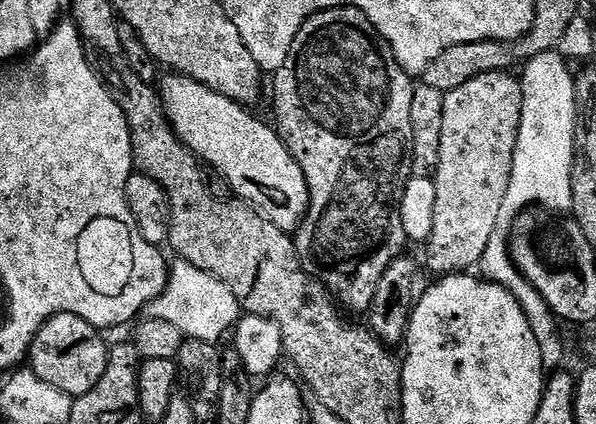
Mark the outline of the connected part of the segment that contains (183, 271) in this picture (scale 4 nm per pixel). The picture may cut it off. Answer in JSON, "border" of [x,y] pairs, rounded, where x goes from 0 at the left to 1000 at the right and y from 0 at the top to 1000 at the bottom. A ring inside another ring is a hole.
{"border":[[[297,608],[282,642],[279,682],[263,705],[250,715],[245,743],[252,750],[272,750],[295,767],[304,785],[319,800],[369,804],[376,788],[388,783],[406,750],[403,712],[386,691],[366,653],[319,625],[312,613]]]}

